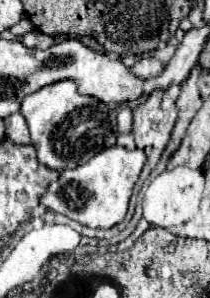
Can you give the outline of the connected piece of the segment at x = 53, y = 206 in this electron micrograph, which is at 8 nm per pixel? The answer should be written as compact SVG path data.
M119 145L107 147L95 157L91 157L85 165L65 169L59 179L49 185L47 193L41 197L41 205L55 213L67 215L69 219L75 219L81 225L93 229L109 229L125 219L129 197L143 165L145 153L141 149L125 149Z

